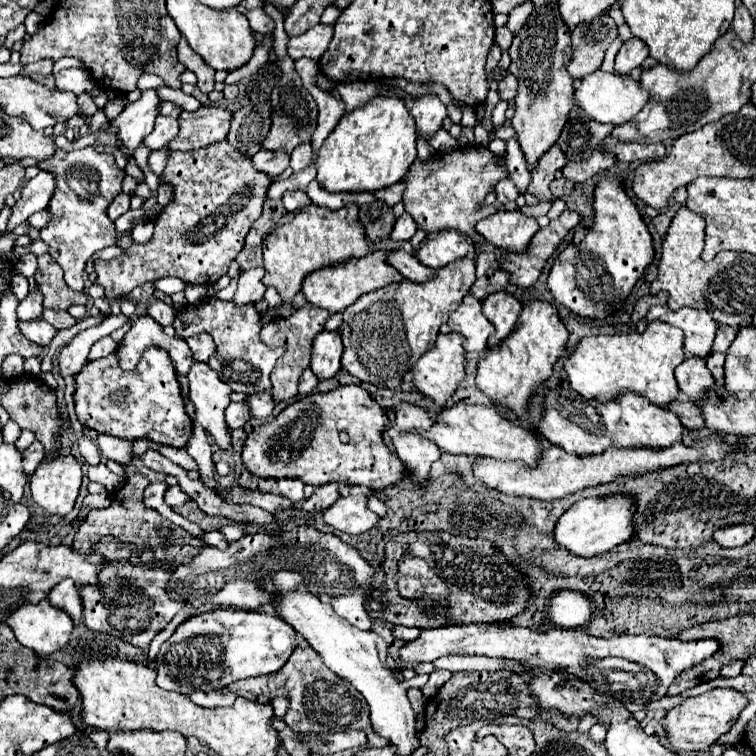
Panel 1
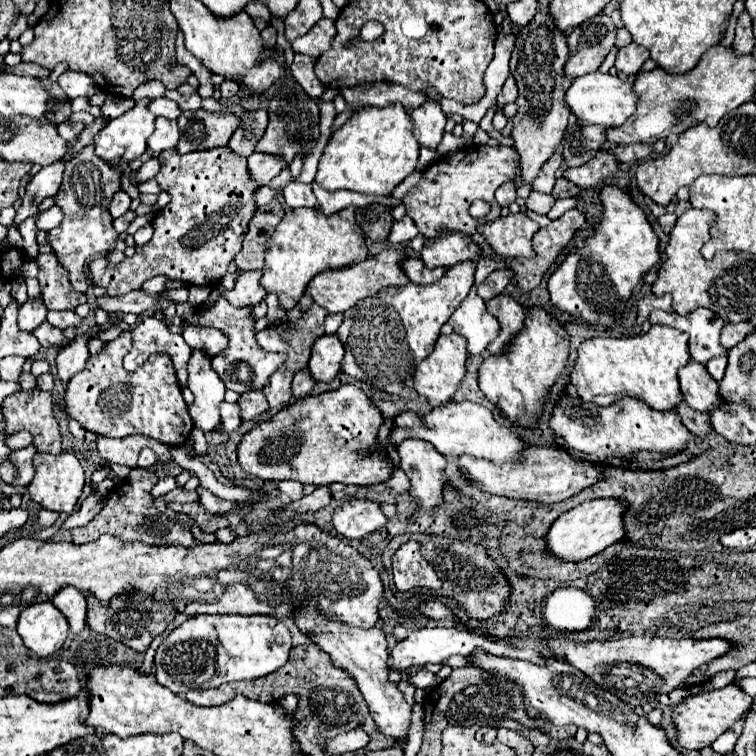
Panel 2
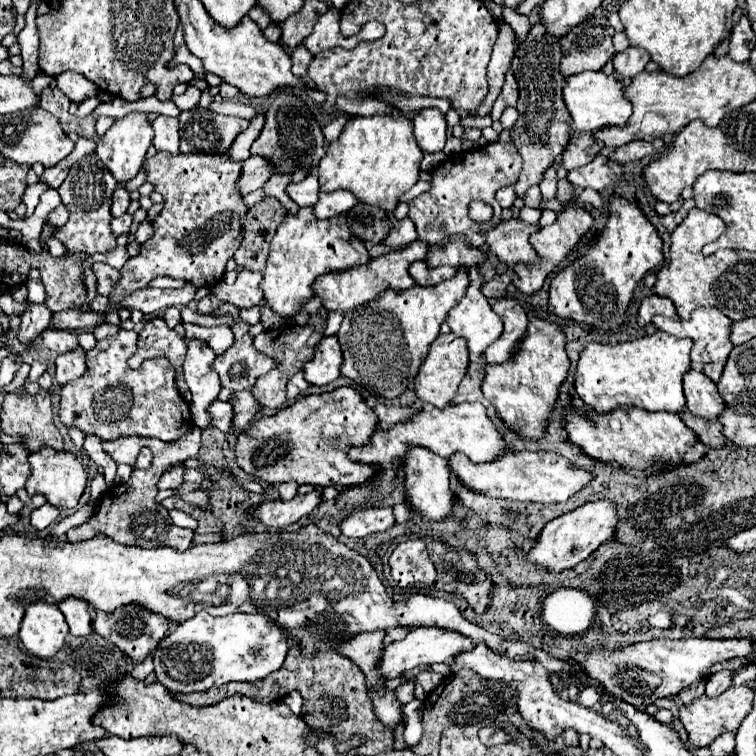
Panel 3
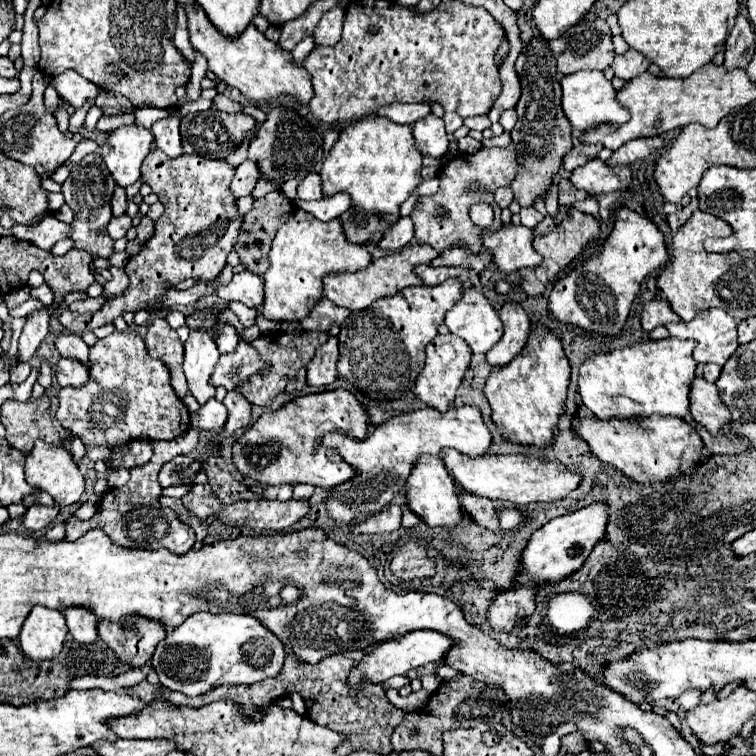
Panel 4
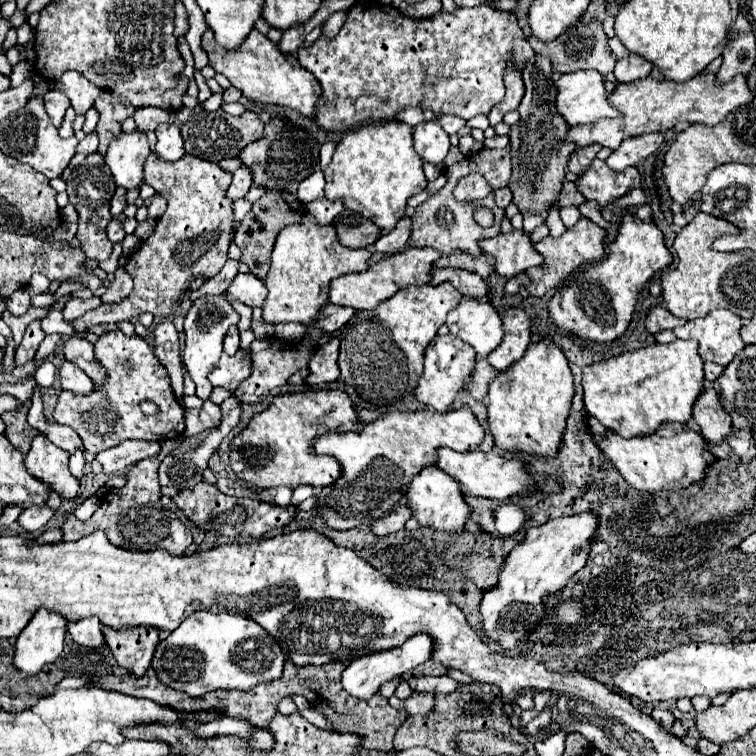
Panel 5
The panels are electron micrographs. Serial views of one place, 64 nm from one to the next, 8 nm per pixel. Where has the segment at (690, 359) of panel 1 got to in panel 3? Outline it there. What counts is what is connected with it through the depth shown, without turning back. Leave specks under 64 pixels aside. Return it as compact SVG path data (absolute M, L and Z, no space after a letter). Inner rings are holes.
M696 370L686 372L684 396L688 410L704 420L716 420L726 410L726 404L718 394L716 384L704 372Z

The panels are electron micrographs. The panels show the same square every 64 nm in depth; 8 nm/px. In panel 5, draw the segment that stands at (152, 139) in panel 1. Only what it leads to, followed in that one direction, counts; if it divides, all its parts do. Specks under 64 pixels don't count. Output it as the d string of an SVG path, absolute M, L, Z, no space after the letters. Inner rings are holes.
M178 124L158 126L156 136L158 136L158 142L156 142L154 152L158 154L160 160L176 162L176 160L180 160L186 154L184 152L184 140L180 136L180 126Z

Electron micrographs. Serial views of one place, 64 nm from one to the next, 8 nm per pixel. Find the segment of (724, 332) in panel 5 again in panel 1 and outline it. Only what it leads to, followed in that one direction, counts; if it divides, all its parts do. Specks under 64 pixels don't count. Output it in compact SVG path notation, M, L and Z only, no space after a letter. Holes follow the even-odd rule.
M656 306L648 310L646 320L664 320L670 326L684 330L684 348L688 354L696 358L706 358L712 354L712 342L716 338L718 324L710 316L710 312L694 308L680 308L678 312L674 312L668 306Z

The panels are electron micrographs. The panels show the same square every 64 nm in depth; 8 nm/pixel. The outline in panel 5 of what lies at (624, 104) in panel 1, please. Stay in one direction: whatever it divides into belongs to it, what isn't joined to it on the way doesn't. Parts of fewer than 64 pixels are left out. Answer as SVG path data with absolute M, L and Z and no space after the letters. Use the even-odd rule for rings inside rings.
M596 70L562 74L556 80L556 110L568 126L594 124L606 116L620 116L608 104L604 76Z

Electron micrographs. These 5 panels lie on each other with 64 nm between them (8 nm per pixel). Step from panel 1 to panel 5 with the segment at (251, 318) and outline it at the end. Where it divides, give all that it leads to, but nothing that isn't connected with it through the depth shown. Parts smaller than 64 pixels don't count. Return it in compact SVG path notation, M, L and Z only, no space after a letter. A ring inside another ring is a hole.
M238 350L234 356L222 354L216 368L208 374L208 380L212 386L222 386L234 392L236 386L250 374L250 366L250 358L246 358L242 350Z

